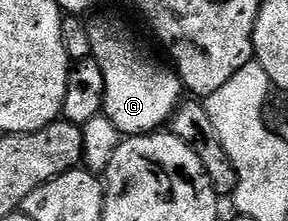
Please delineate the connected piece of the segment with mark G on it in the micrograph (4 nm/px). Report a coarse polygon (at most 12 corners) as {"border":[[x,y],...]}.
{"border":[[91,21],[103,115],[124,136],[163,129],[180,77],[118,25]]}

